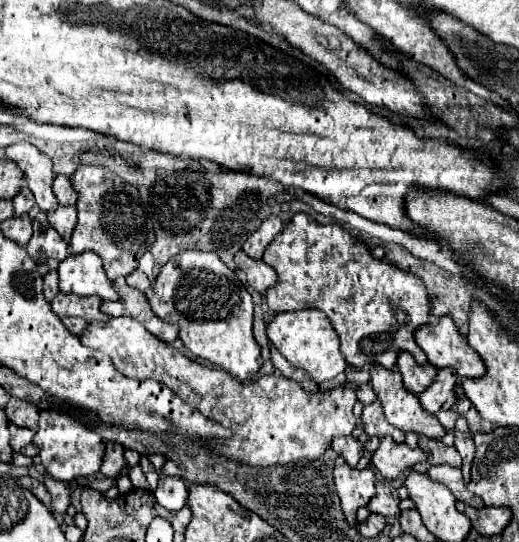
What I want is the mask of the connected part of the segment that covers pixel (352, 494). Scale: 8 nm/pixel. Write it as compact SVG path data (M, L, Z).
M339 456L333 466L333 484L341 498L341 508L349 524L357 524L355 512L375 496L375 472L371 468L349 468Z

